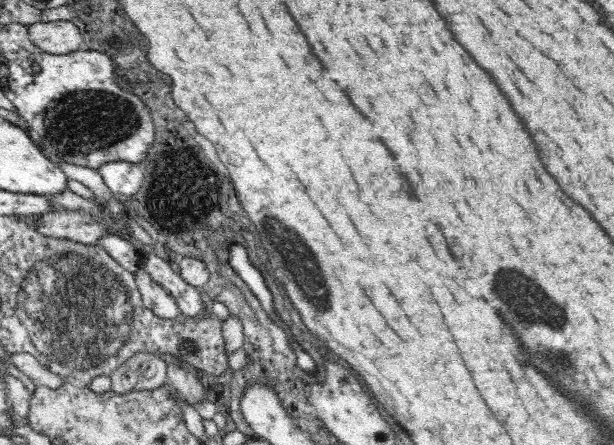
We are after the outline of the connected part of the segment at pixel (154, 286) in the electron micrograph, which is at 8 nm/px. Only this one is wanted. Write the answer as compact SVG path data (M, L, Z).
M141 267L136 269L135 285L141 293L143 304L156 317L169 320L180 315L181 311L174 296L158 282L154 282Z

